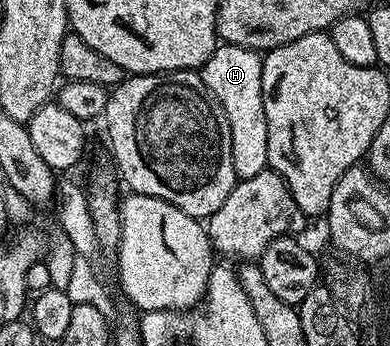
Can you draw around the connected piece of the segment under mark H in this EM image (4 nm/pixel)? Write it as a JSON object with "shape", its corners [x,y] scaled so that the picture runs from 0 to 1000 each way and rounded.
{"shape":[[[574,124],[559,127],[556,145],[544,153],[531,171],[531,182],[515,191],[510,202],[521,240],[533,257],[546,266],[551,286],[572,309],[572,321],[582,332],[582,355],[592,367],[592,448],[603,460],[603,494],[610,514],[641,512],[644,506],[664,506],[664,494],[674,494],[690,471],[685,460],[685,344],[679,341],[679,324],[674,321],[674,165],[662,145],[636,142],[633,136],[613,136],[610,130],[582,130]]]}

